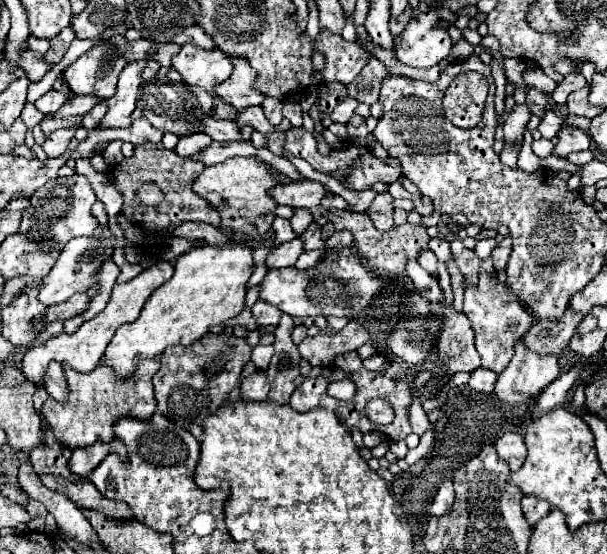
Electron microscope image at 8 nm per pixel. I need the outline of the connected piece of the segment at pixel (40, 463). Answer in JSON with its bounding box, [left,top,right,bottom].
[31,420,81,480]

